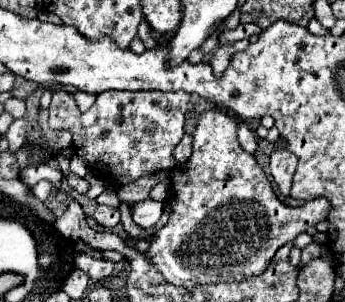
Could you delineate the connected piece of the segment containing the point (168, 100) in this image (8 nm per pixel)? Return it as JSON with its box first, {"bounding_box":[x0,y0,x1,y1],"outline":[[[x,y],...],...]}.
{"bounding_box":[49,91,189,183],"outline":[[[55,91],[49,107],[49,123],[53,129],[67,129],[73,133],[75,153],[89,161],[87,167],[91,171],[101,171],[113,177],[117,183],[133,183],[135,179],[153,173],[155,169],[169,169],[169,165],[177,163],[173,159],[173,149],[183,137],[185,113],[189,107],[189,93],[185,91],[105,91],[97,95],[95,105],[81,113],[77,109],[75,99],[67,91]]]}

